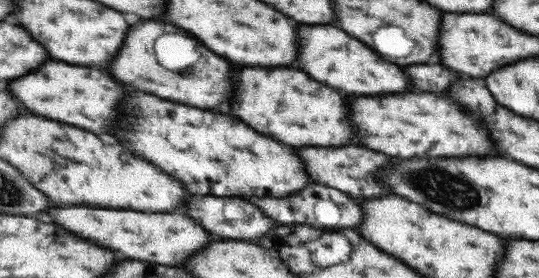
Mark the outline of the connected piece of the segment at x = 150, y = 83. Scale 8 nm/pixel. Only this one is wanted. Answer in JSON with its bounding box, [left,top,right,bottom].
[109,20,233,108]

